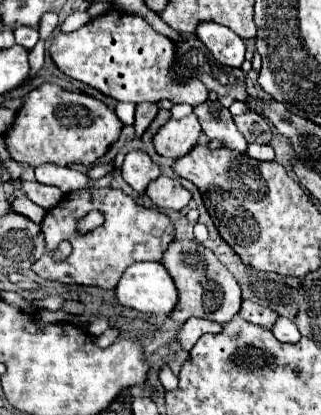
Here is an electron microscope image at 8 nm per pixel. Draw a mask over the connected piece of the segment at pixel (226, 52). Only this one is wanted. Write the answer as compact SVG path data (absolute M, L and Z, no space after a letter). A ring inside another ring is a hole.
M202 23L198 27L198 37L204 45L208 45L218 63L228 67L240 67L244 63L246 45L232 29L218 23Z

